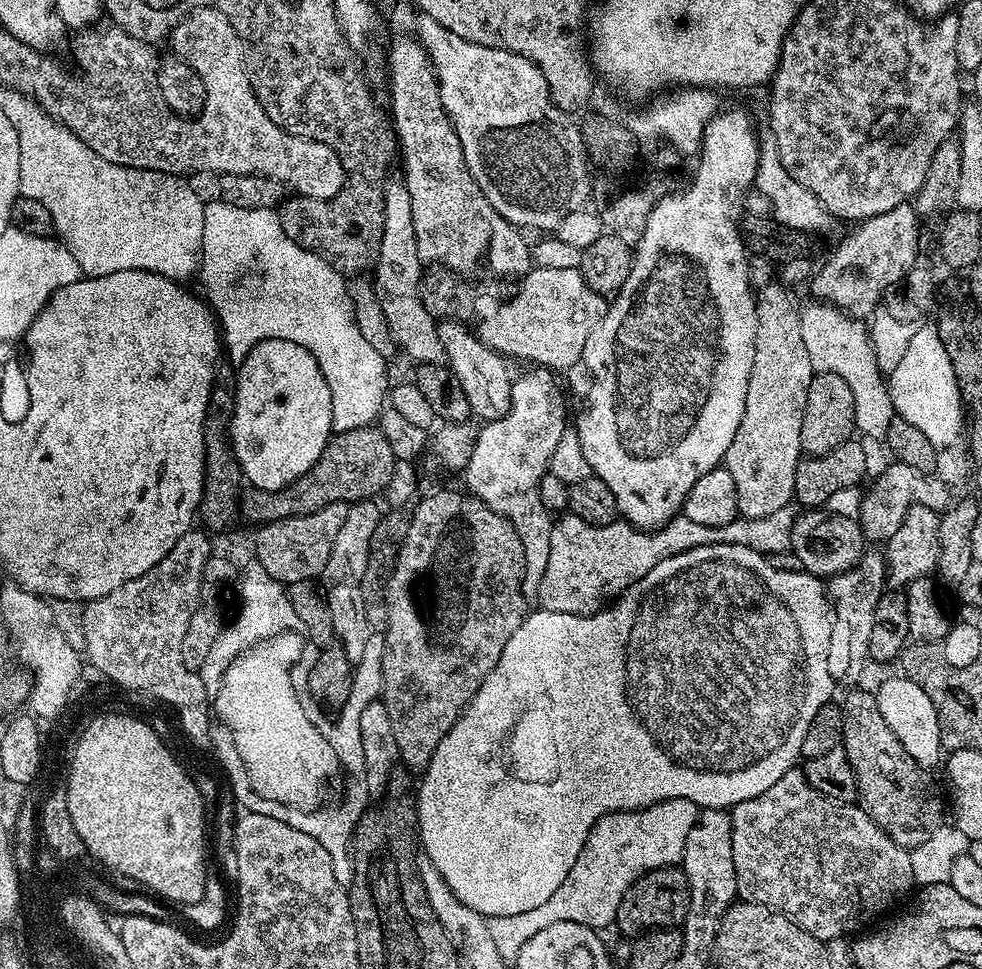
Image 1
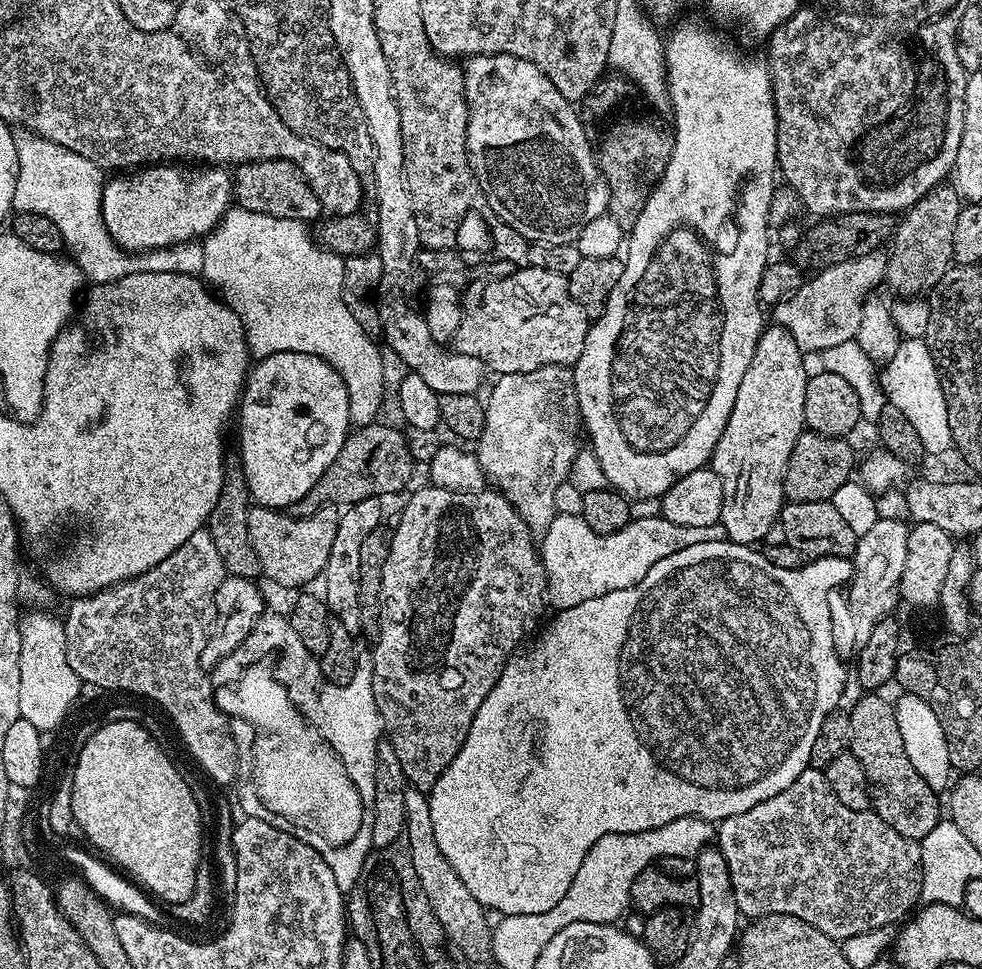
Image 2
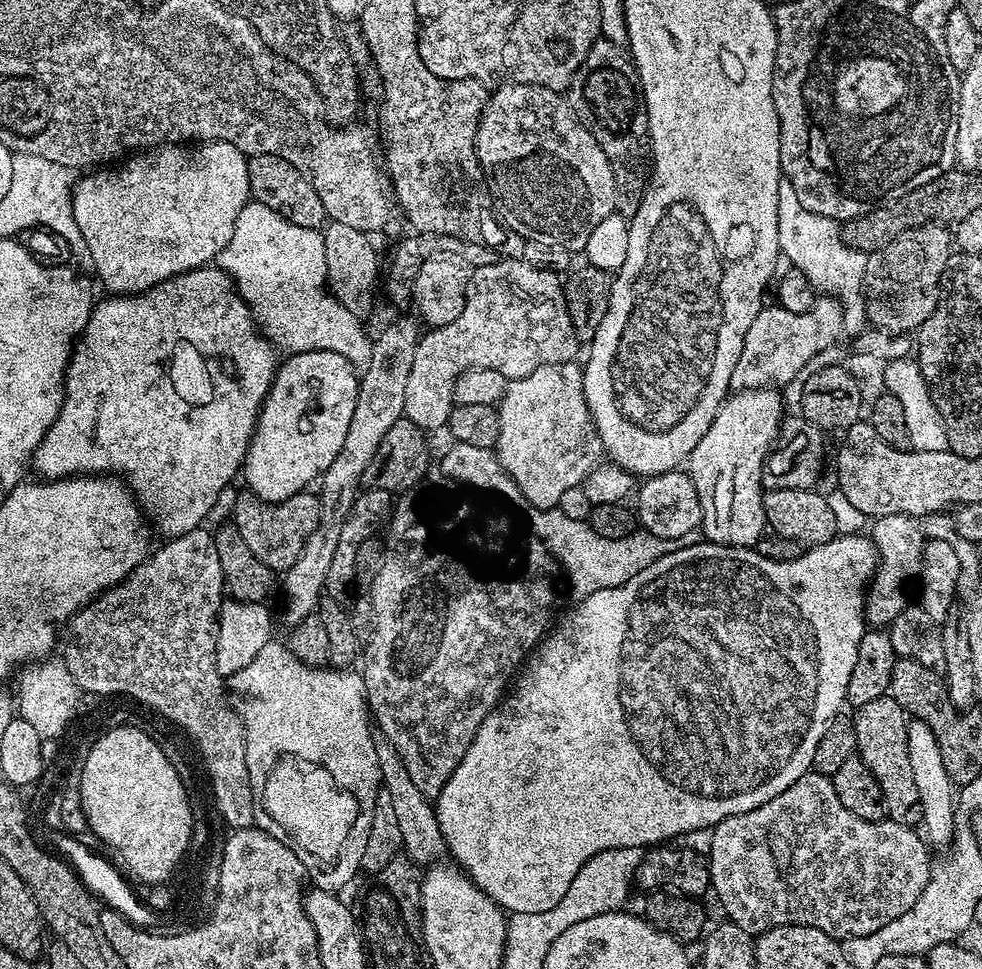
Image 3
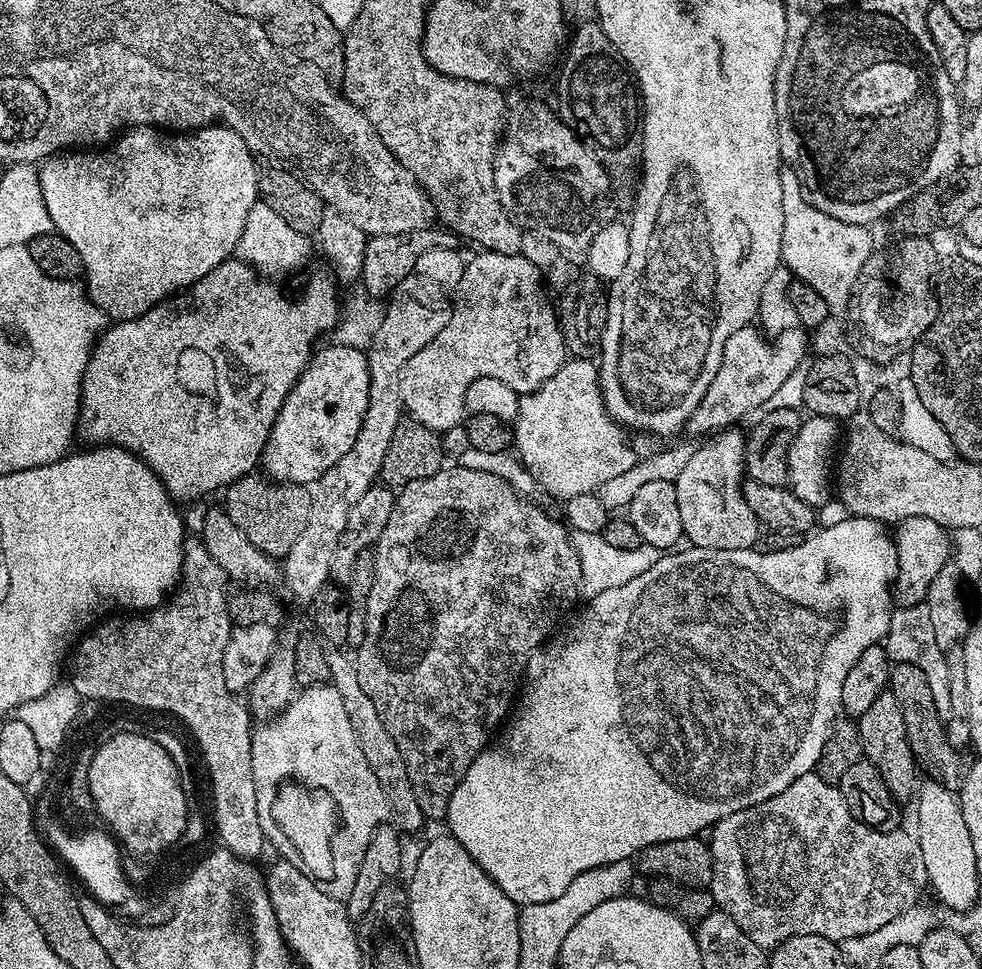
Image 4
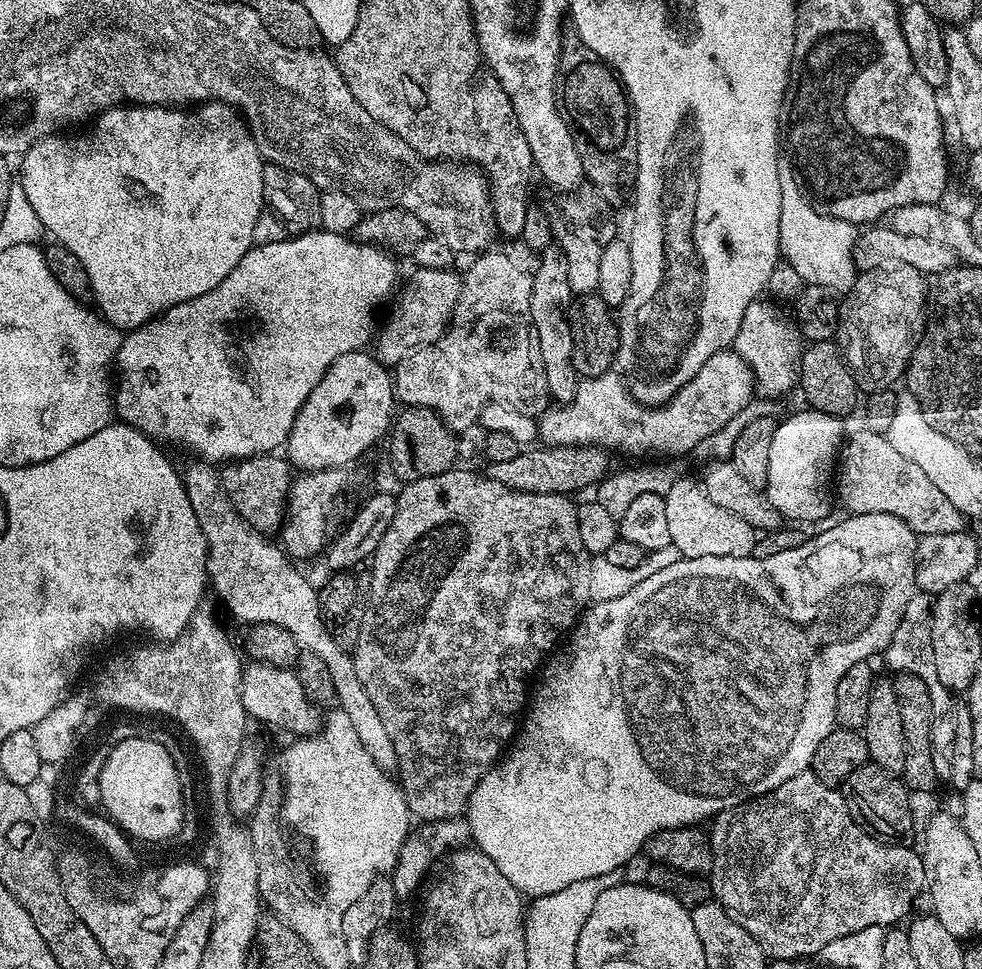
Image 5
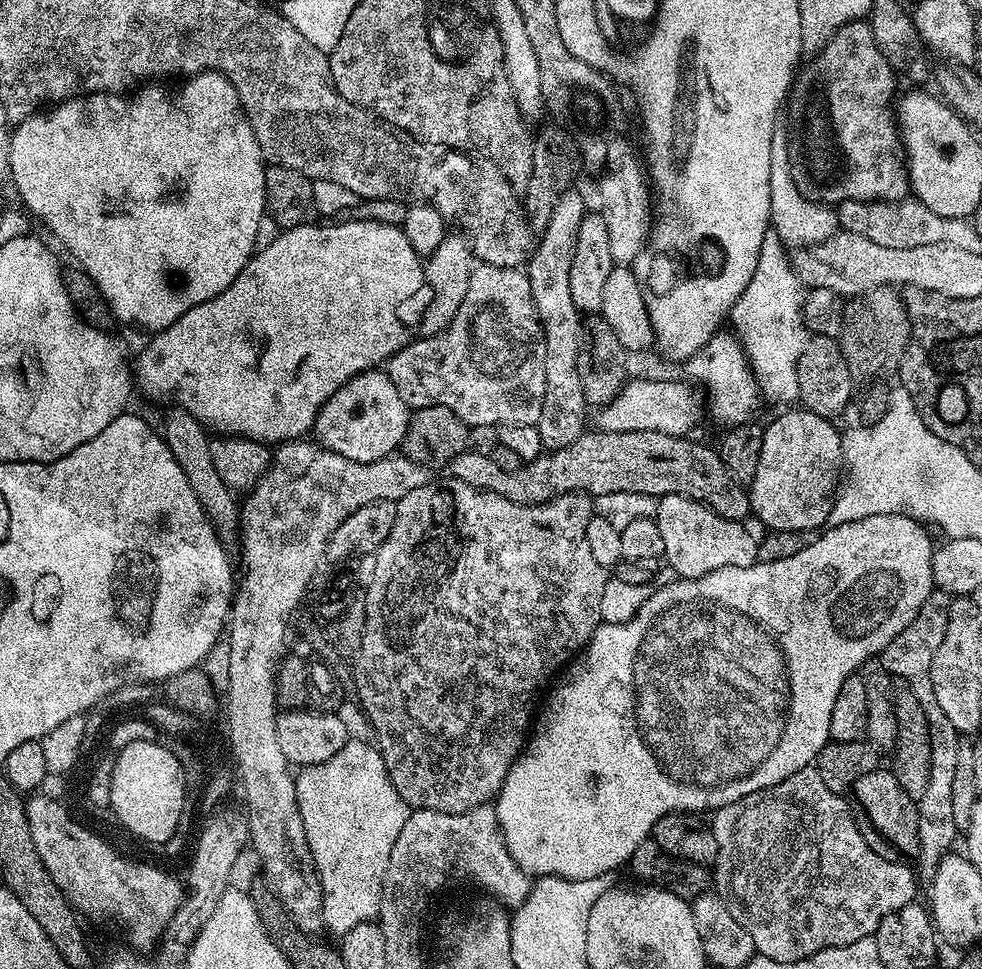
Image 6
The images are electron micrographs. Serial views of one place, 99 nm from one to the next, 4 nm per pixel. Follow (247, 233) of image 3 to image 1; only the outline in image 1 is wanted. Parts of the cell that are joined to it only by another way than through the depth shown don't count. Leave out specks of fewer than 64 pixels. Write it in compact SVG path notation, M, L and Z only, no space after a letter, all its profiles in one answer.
M223 198L208 200L204 206L202 254L198 281L210 305L226 345L226 356L236 366L244 363L250 350L263 340L298 342L318 362L331 390L333 431L345 432L373 425L382 413L389 392L385 356L378 354L356 325L356 307L352 305L345 277L318 254L298 246L280 225L279 215L270 208L239 208Z

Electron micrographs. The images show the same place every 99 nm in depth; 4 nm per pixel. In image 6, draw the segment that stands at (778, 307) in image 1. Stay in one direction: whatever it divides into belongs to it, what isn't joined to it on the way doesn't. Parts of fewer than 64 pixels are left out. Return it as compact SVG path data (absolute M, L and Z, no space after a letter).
M683 496L659 497L655 522L662 534L663 559L677 577L693 580L722 566L746 566L757 563L757 537L751 536L738 520L722 518L712 508Z

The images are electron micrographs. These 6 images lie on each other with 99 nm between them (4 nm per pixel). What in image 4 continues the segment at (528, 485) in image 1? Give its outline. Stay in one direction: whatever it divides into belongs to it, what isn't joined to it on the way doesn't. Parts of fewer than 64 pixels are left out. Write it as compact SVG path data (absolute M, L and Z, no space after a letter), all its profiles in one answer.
M565 359L554 378L542 382L538 390L520 396L514 421L515 455L537 485L543 491L545 488L550 495L557 496L557 501L574 498L574 494L599 493L601 486L610 482L610 478L618 478L618 474L630 470L638 459L631 438L624 425L616 423L616 419L606 410L600 393L600 369L592 360Z

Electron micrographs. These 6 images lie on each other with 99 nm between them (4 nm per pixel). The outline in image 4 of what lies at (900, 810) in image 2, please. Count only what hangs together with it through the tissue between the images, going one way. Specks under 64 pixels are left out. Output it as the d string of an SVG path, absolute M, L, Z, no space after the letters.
M885 690L874 698L870 710L858 717L860 729L860 750L863 759L870 761L874 770L882 774L882 782L886 782L886 790L898 802L911 801L918 788L918 761L910 750L910 742L906 738L906 722L902 722L902 710L898 707L898 698L894 698L891 690Z

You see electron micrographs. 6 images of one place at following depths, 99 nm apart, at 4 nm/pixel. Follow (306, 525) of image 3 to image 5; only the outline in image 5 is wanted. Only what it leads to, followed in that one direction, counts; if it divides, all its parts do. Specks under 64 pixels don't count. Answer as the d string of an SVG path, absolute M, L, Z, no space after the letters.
M280 454L247 456L244 460L225 463L219 469L220 484L226 490L234 510L255 532L272 534L283 525L286 515L288 488L294 478L293 469Z

